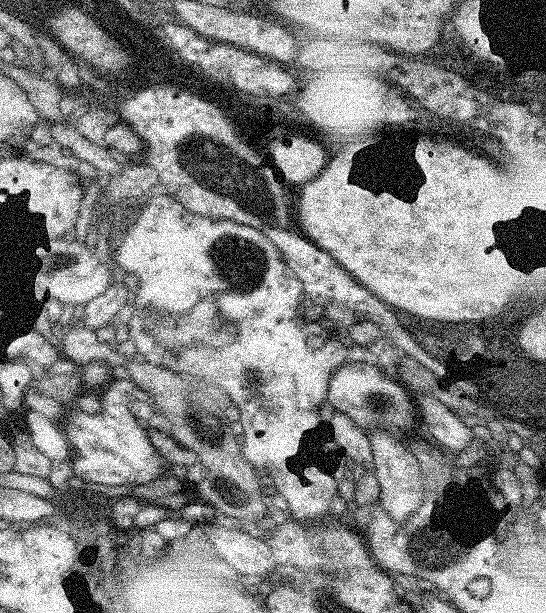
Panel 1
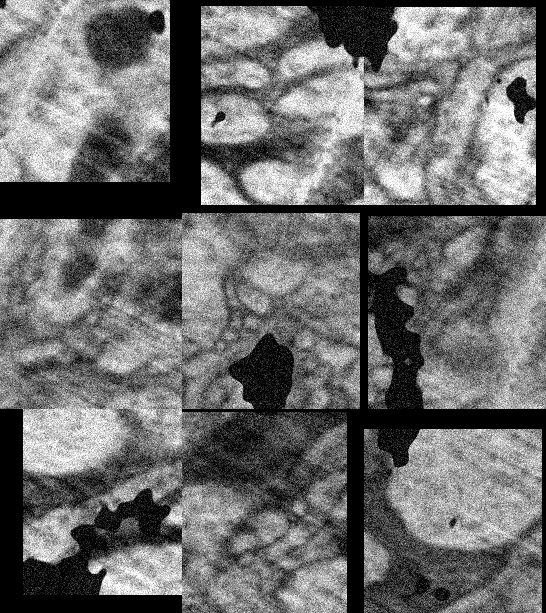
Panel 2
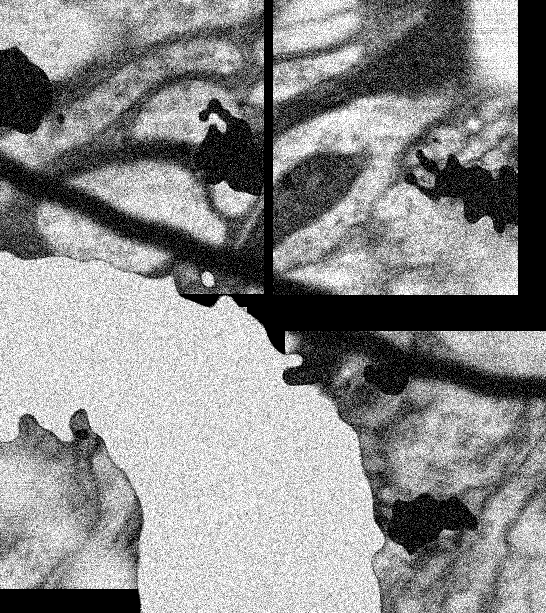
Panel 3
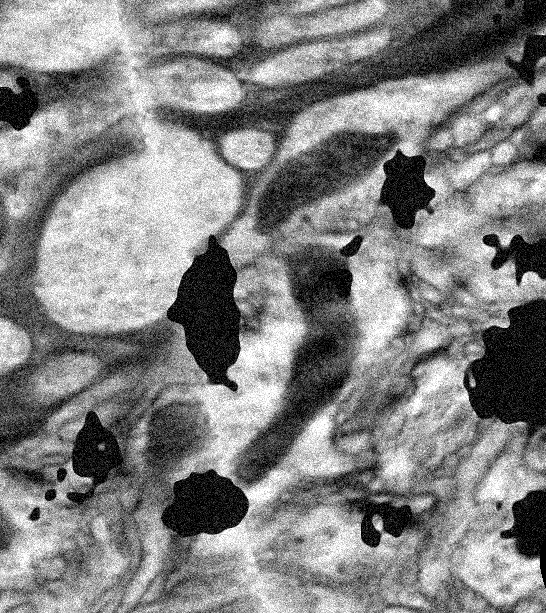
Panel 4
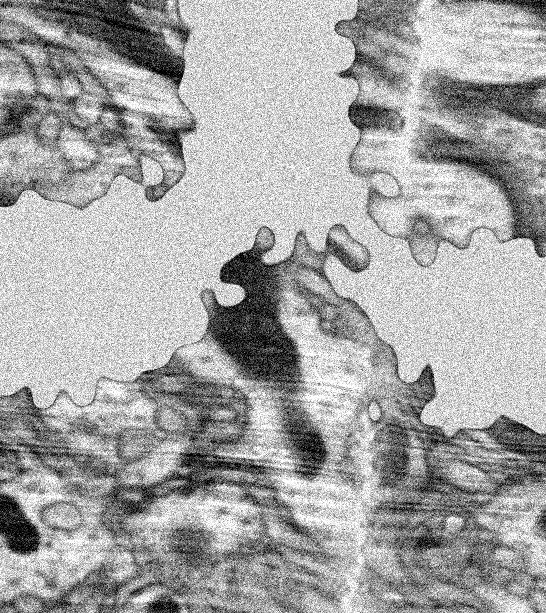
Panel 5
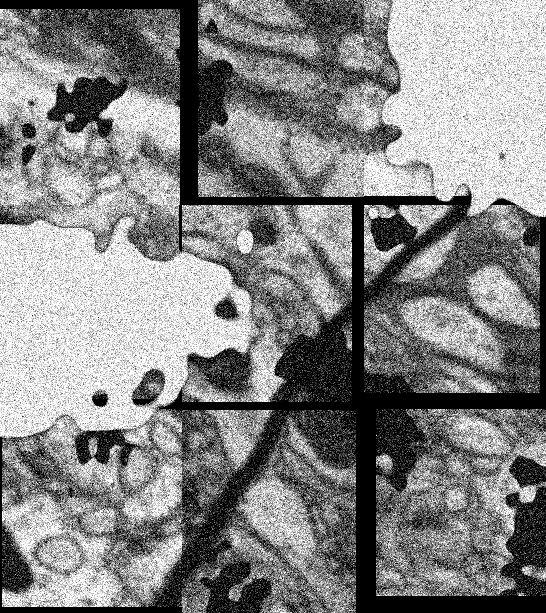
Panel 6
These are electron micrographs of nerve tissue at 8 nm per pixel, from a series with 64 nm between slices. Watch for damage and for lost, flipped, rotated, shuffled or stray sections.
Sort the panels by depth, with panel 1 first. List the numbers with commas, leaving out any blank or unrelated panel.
1, 2, 3, 4, 5, 6

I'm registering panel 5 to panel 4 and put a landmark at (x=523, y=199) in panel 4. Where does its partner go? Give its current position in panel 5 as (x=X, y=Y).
(x=13, y=175)

